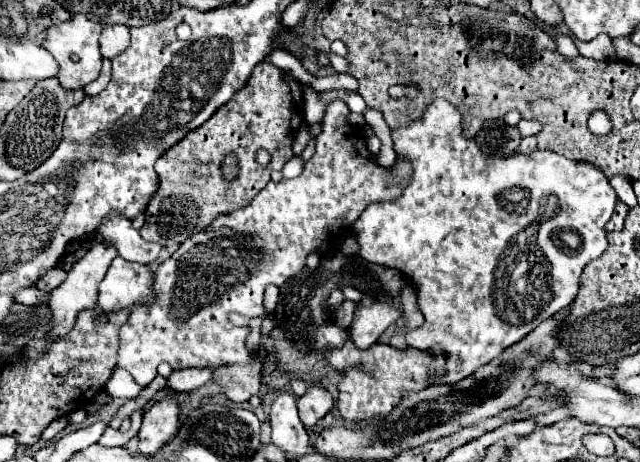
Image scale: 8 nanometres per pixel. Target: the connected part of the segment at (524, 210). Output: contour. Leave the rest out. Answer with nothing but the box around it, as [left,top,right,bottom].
[352,99,616,385]

